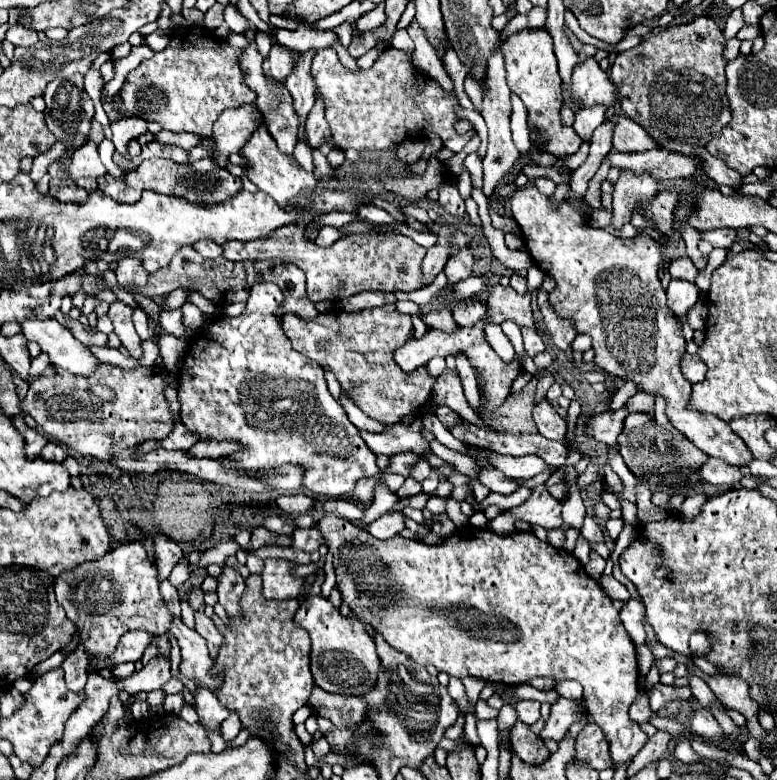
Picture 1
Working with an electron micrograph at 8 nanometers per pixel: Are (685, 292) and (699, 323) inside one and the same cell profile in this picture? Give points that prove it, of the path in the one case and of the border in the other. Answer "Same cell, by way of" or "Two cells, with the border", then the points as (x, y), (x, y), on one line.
Two cells, with the border (686, 318), (687, 313), (691, 309), (693, 309), (695, 303), (697, 303), (698, 301), (698, 298), (702, 296)

